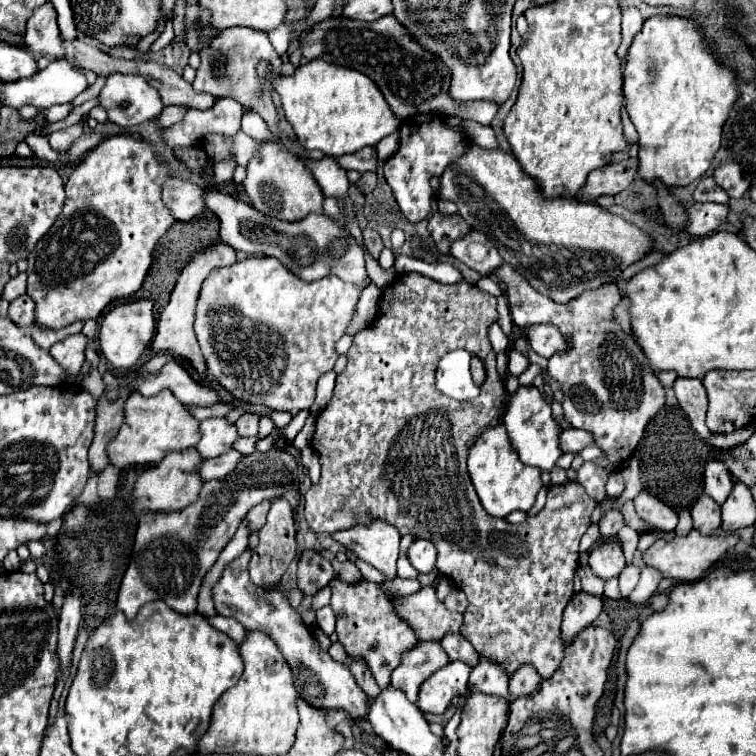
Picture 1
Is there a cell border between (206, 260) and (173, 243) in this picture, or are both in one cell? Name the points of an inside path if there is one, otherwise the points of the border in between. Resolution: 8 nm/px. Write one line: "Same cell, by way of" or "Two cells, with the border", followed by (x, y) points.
Two cells, with the border (168, 302), (170, 294), (173, 292), (181, 276), (181, 271), (191, 262), (191, 259), (197, 253), (206, 251), (209, 247), (214, 247), (221, 241)

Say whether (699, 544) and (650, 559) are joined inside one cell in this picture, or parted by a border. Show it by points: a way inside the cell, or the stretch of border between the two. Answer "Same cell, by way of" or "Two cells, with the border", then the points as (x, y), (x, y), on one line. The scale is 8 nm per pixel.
Same cell, by way of (675, 559)

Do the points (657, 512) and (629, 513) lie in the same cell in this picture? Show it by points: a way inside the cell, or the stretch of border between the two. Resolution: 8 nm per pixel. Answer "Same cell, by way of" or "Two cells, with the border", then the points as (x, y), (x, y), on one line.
Two cells, with the border (632, 501), (634, 503), (634, 508), (637, 512), (637, 515), (645, 523), (647, 523), (647, 525), (651, 525), (651, 527), (654, 527), (654, 530)

